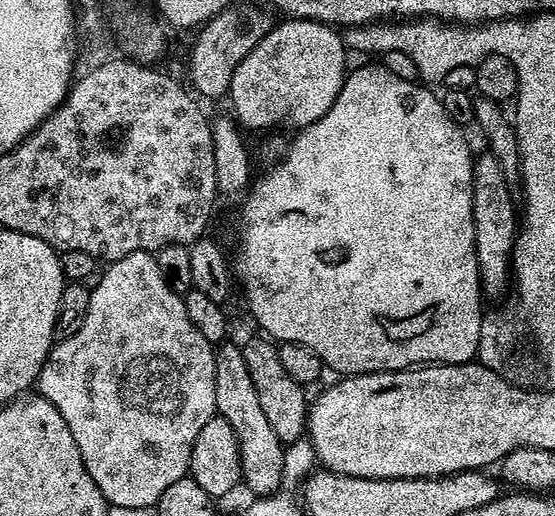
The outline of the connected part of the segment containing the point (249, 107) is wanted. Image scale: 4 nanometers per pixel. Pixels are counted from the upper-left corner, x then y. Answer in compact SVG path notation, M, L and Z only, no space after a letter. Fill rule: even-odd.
M291 16L282 19L274 28L244 55L244 59L236 67L232 75L228 102L234 108L233 116L239 126L250 129L290 129L297 131L307 129L332 103L336 103L336 95L340 95L340 87L346 81L348 50L343 34L335 26L326 25L323 21L309 21L306 17Z

